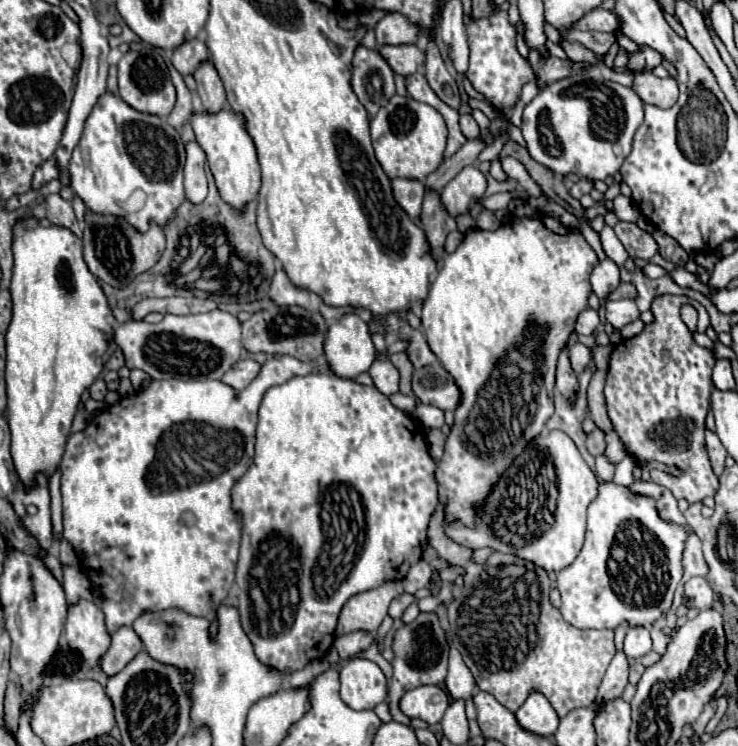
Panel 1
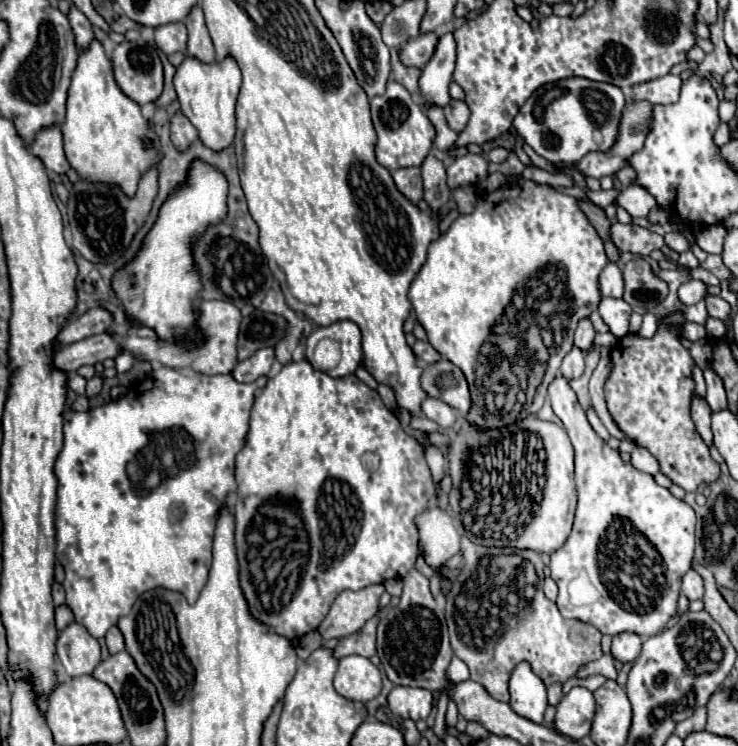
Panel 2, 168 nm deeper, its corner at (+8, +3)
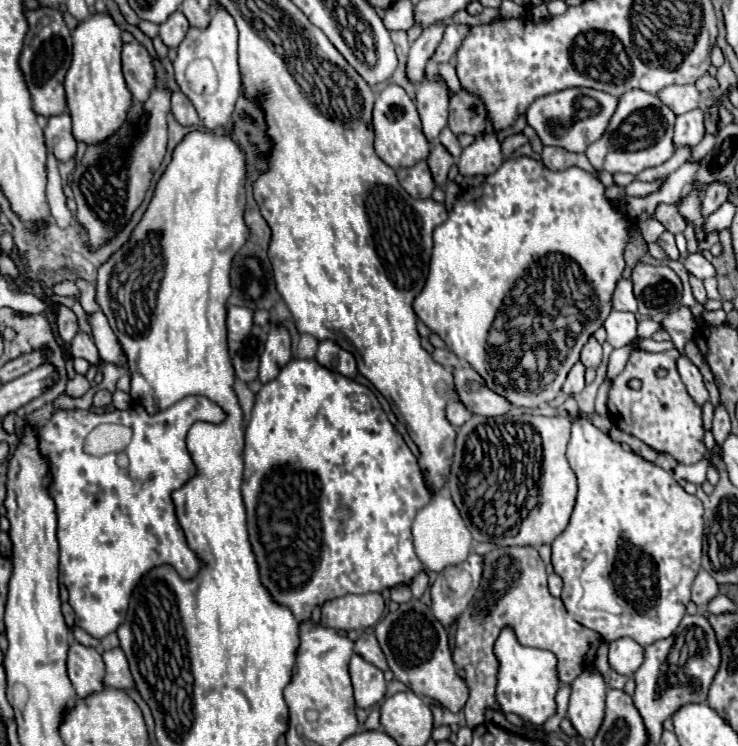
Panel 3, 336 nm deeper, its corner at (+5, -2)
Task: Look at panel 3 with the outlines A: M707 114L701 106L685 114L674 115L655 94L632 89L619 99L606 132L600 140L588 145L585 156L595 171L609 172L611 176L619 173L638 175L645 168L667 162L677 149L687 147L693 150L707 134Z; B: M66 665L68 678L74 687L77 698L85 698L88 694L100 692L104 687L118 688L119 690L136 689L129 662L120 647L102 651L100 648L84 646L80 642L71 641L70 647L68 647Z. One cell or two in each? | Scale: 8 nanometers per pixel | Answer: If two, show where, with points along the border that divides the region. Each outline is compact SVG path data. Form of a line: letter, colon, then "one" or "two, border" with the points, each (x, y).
A: two, border (676, 115), (672, 131), (672, 142), (676, 149)
B: two, border (102, 651), (101, 655), (104, 663), (102, 682), (104, 686)

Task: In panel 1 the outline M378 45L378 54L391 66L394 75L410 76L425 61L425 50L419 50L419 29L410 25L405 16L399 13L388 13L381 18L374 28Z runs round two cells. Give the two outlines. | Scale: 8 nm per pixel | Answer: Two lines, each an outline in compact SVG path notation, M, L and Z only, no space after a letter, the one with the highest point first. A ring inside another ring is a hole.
M388 13L381 18L374 28L378 47L385 45L400 46L419 44L419 29L410 25L405 16L399 13Z
M419 44L400 46L385 45L378 47L378 54L391 66L394 75L410 76L425 61L425 50L419 50Z

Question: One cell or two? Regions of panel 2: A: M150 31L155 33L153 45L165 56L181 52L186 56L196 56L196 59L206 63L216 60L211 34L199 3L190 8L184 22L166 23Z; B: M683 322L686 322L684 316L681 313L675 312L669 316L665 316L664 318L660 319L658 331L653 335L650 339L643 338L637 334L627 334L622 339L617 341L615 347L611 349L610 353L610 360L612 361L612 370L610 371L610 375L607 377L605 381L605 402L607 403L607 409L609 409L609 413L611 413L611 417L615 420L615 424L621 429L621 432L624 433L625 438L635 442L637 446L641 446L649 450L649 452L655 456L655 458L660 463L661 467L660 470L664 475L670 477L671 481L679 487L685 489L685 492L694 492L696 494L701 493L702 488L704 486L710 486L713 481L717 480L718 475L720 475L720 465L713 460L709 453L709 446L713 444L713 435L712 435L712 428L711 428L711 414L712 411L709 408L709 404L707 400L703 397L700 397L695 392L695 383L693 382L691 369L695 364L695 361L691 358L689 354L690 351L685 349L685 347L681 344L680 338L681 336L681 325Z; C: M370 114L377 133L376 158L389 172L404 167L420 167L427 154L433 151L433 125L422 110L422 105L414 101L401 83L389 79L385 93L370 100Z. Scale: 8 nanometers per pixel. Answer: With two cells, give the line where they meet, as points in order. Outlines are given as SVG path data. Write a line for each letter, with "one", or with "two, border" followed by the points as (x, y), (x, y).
A: two, border (184, 22), (183, 24), (187, 32), (185, 54)
B: two, border (694, 391), (690, 402), (690, 416), (698, 434), (708, 446)
C: one

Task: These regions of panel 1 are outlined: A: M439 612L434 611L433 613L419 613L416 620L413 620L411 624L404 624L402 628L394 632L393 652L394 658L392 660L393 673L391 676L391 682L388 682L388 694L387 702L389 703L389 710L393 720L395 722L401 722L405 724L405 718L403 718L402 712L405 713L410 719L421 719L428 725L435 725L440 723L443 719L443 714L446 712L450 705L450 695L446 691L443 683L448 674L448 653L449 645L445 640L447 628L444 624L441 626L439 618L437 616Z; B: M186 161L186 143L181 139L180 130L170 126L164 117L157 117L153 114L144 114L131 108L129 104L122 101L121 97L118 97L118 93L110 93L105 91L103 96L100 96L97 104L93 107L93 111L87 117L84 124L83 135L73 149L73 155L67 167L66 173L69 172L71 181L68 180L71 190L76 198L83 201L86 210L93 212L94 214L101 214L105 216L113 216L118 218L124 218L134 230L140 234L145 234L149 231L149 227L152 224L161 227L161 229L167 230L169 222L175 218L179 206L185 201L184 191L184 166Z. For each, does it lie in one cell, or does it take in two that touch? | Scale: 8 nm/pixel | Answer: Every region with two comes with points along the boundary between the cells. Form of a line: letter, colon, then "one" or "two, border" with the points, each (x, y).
A: two, border (442, 686), (439, 684), (423, 684), (409, 689), (400, 698), (398, 705), (401, 709)
B: one

